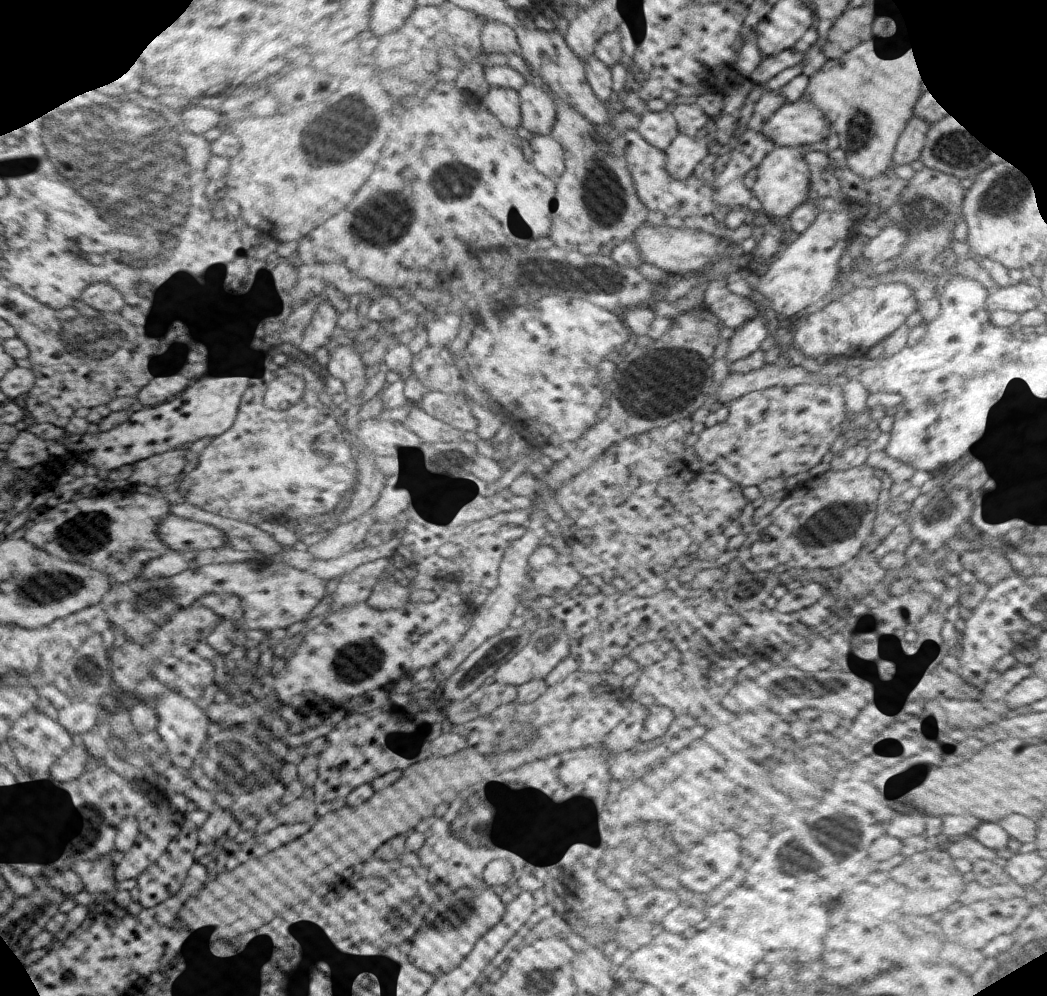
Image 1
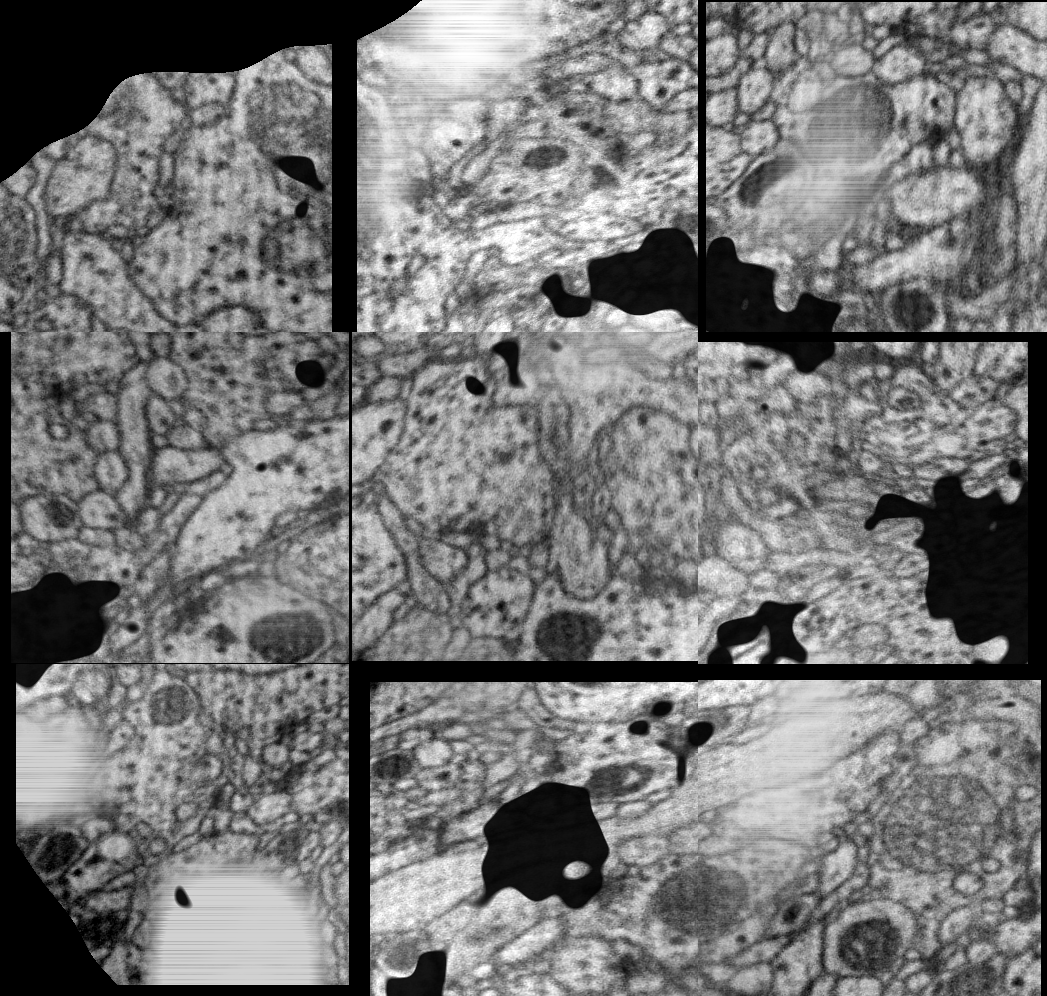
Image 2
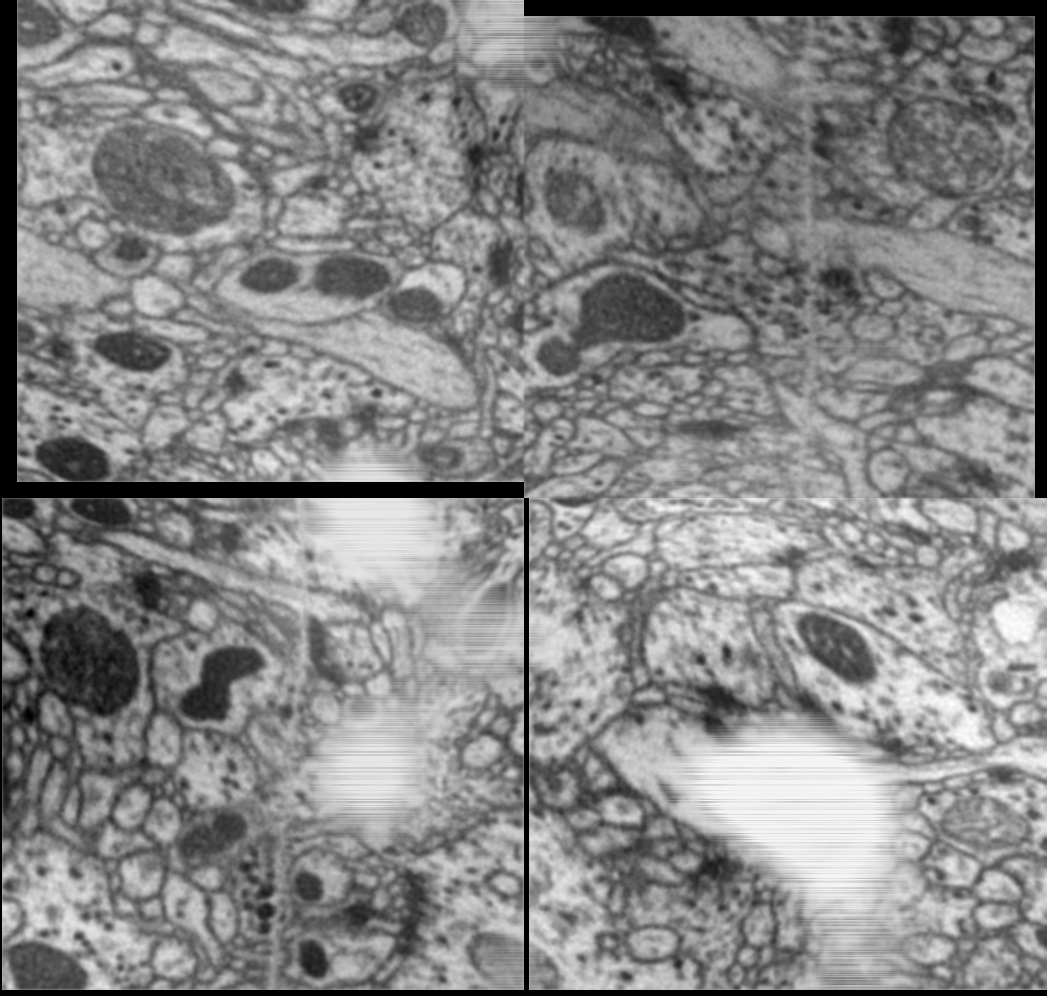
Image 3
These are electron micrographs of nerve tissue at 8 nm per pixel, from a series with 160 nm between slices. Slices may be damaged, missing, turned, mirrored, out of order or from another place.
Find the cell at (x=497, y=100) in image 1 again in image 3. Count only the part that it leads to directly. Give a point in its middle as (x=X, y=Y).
(x=162, y=822)

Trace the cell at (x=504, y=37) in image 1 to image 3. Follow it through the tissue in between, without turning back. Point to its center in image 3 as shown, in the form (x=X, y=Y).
(x=140, y=877)

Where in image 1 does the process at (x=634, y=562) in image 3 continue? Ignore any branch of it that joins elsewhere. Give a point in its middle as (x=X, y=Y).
(x=183, y=536)

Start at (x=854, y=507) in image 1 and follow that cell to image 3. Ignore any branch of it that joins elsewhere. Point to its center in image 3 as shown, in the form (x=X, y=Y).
(x=630, y=384)

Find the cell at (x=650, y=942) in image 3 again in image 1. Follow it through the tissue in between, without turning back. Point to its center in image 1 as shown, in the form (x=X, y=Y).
(x=103, y=298)

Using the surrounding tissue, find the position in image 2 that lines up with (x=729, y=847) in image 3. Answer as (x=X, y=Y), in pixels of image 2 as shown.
(x=247, y=428)

